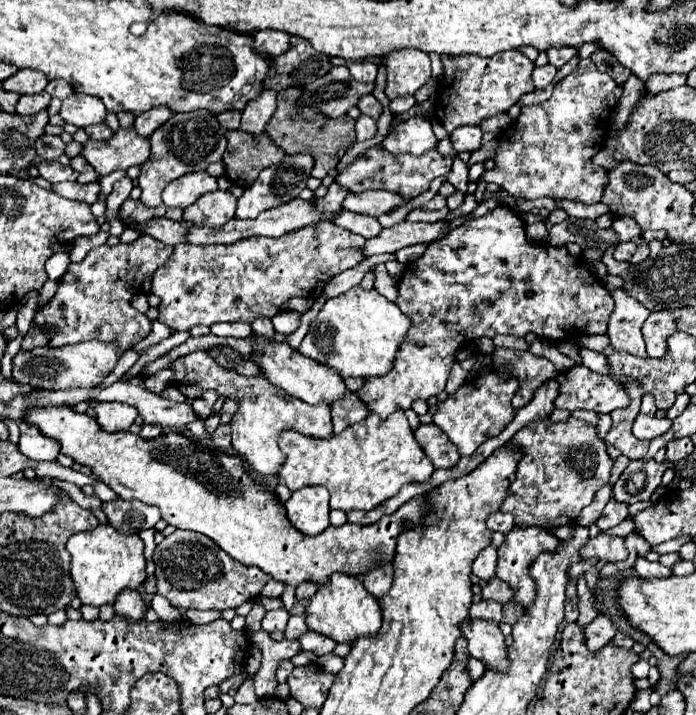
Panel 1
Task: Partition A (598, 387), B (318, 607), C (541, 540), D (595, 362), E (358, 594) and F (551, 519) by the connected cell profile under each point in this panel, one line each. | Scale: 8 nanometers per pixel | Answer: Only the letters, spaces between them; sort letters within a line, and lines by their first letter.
A
B E
C
D
F

